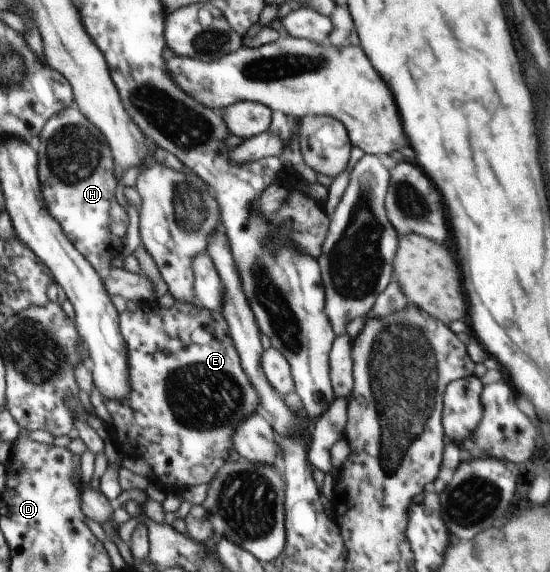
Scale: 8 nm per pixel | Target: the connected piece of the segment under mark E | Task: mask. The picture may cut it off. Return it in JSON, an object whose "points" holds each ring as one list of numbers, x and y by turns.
{"points":[[175,300,171,307,164,308,158,306,155,301,143,301,137,304,135,311,125,309,122,312,118,312,117,325,126,345,129,391,121,401,118,401,117,398,105,397,102,400,110,417,111,427,113,427,113,429,110,429,113,432,112,442,115,444,118,453,122,457,131,455,131,457,141,458,146,463,149,463,151,465,150,469,155,469,154,474,157,477,157,481,159,481,161,489,166,493,175,494,186,487,211,482,216,477,218,471,221,471,221,467,227,461,231,461,229,452,235,450,232,446,234,430,251,414,255,414,255,409,260,404,260,397,256,389,252,388,249,378,241,367,241,359,235,345,232,343,231,336,227,332,227,321,219,310,207,311,194,303,184,304]]}

